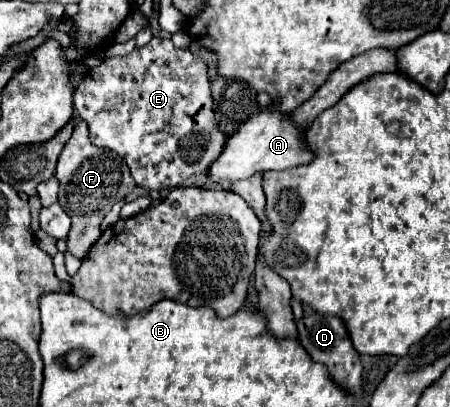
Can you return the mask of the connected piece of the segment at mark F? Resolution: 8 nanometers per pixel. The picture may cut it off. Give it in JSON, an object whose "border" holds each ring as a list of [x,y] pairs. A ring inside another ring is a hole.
{"border":[[[85,122],[75,124],[73,136],[65,144],[63,152],[59,154],[59,164],[57,164],[55,176],[59,180],[59,204],[71,216],[71,220],[73,220],[71,226],[75,226],[73,230],[79,230],[79,232],[69,234],[67,248],[75,256],[83,258],[89,252],[89,248],[99,240],[99,236],[101,236],[99,226],[101,226],[101,220],[105,218],[105,214],[111,210],[111,206],[119,198],[125,198],[133,192],[135,182],[131,178],[129,166],[123,162],[123,158],[119,154],[113,154],[107,148],[97,148],[91,144]]]}

